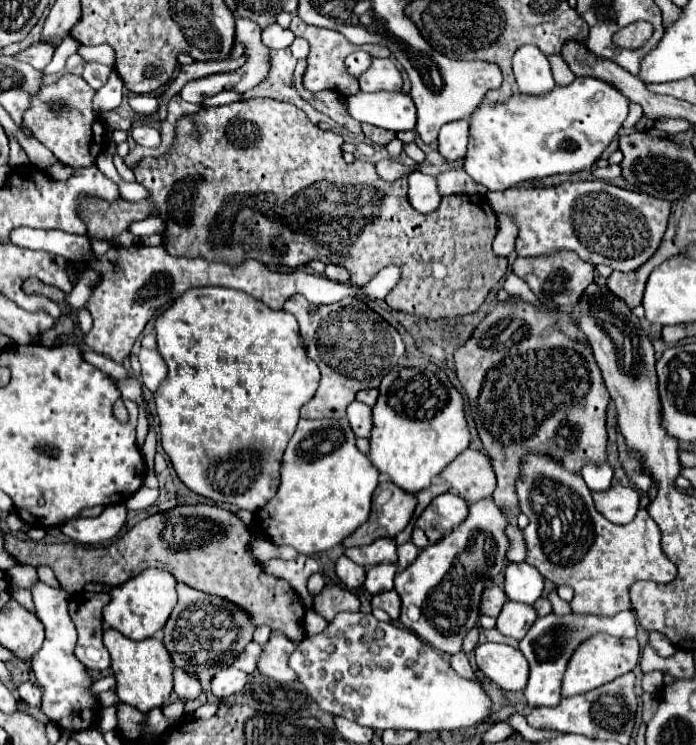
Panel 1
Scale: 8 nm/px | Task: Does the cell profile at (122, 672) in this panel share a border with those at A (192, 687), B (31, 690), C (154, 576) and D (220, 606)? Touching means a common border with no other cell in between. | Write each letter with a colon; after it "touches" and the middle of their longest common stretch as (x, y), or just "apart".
A: touches (173, 678)
B: apart
C: touches (128, 636)
D: touches (167, 650)

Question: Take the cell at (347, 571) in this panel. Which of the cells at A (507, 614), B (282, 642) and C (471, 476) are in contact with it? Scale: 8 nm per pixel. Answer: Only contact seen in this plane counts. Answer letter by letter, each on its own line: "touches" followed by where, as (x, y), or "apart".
A: apart
B: apart
C: apart

